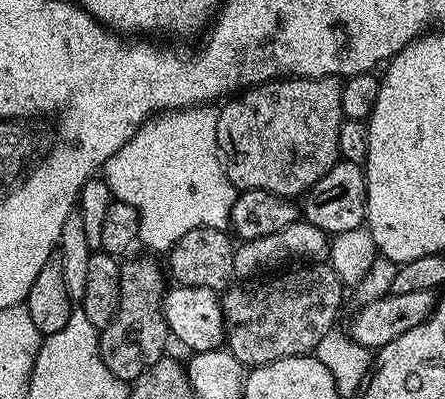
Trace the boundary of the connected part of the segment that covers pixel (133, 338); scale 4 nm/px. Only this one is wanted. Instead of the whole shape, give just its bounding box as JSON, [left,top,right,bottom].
[98,256,168,382]

